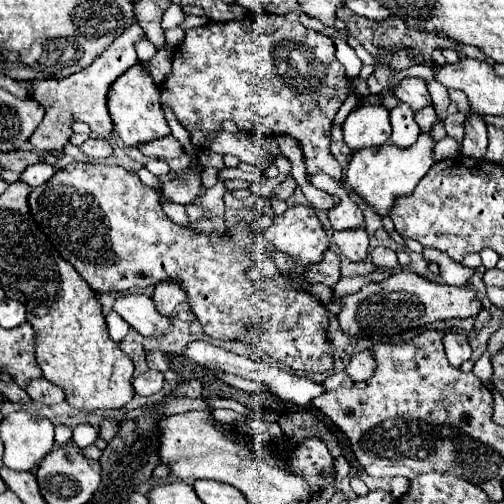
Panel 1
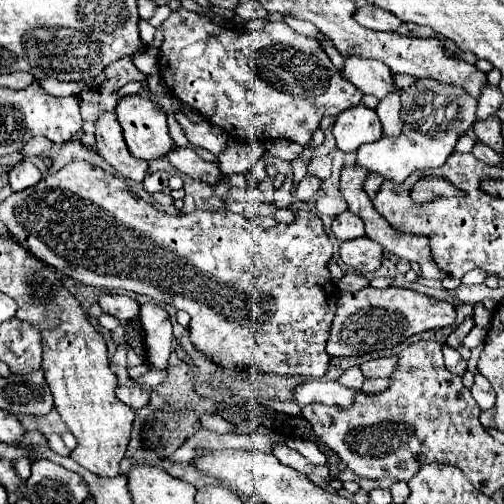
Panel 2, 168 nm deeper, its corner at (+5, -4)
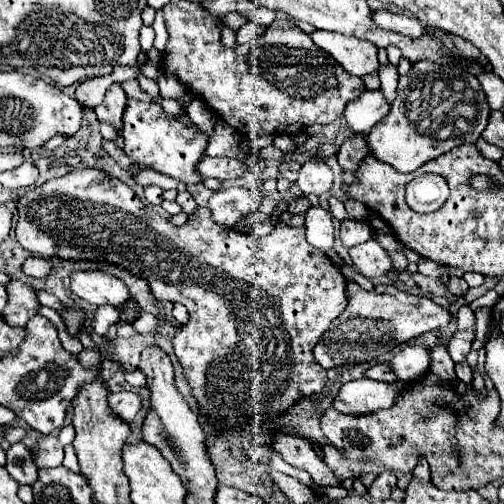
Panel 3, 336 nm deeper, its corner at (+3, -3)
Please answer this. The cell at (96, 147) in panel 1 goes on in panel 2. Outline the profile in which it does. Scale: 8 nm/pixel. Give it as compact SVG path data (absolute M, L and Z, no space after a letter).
M105 112L99 116L95 126L97 126L97 130L95 130L97 154L107 164L111 164L123 178L133 178L133 180L141 182L147 172L147 162L135 160L133 156L129 156L117 116L113 112Z

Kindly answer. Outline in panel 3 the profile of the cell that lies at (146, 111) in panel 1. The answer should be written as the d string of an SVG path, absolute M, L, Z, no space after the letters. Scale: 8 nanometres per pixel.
M129 99L123 113L121 137L123 137L123 151L137 165L165 173L187 185L201 183L201 175L197 175L197 163L205 155L209 137L197 129L197 125L189 119L187 113L175 117L165 113L161 105L155 105L155 103L147 105L147 103Z

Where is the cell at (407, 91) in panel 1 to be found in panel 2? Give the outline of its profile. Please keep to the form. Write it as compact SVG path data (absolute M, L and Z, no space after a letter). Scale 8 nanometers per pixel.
M357 56L345 58L343 76L351 84L355 84L363 94L373 94L379 100L383 100L383 96L387 96L387 92L397 92L393 74L379 60L363 60Z

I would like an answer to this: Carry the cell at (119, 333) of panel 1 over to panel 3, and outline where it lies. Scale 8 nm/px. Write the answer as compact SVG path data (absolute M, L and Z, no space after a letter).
M107 305L99 307L97 315L95 315L95 321L93 321L93 331L97 335L105 335L109 325L117 323L117 319L119 319L119 311L115 307L107 307Z

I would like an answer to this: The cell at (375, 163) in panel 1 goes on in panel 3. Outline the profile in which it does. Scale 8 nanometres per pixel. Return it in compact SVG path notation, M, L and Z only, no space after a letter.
M429 61L411 63L409 73L399 77L397 97L391 105L389 115L381 119L381 123L377 123L373 131L369 131L367 143L371 153L379 161L389 163L399 173L413 173L415 169L425 165L431 157L439 157L451 151L453 147L459 147L461 143L475 143L487 125L489 113L491 109L487 105L487 97L475 75L467 75L461 67L447 63L429 63Z

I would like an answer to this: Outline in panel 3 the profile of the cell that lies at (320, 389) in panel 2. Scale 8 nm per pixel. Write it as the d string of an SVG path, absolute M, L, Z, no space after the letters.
M361 377L357 381L349 381L341 387L333 407L347 415L367 415L377 409L389 409L397 401L397 395L405 389L403 381L375 381L369 377Z

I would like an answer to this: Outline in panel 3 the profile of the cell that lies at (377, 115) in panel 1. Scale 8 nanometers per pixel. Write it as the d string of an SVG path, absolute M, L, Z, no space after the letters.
M363 91L357 99L349 101L345 107L345 119L353 133L367 135L373 125L377 125L389 113L389 103L381 91Z

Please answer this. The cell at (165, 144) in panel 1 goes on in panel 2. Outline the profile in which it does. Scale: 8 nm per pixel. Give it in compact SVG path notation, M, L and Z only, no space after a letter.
M173 148L171 152L167 152L165 160L169 160L179 172L183 172L195 180L203 180L207 184L215 184L219 180L217 164L205 162L191 148Z

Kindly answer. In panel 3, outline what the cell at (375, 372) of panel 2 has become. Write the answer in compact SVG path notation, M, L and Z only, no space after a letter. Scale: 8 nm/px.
M409 345L391 359L391 367L397 379L411 383L429 369L429 353L423 345Z

